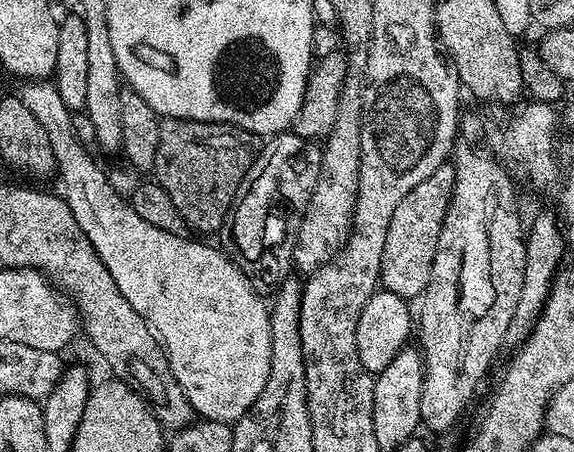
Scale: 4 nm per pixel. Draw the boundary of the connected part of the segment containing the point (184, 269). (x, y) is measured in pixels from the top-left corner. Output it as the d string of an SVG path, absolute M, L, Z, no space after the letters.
M28 79L18 90L20 102L30 110L30 115L42 123L46 139L50 139L50 151L54 151L56 173L60 177L59 192L64 204L70 207L70 215L78 227L90 239L98 259L114 275L118 291L126 295L126 303L144 317L146 324L152 326L163 350L168 354L168 366L178 379L186 399L190 399L193 414L205 421L226 421L235 423L255 401L266 387L270 375L270 309L261 294L248 282L246 275L236 266L227 253L215 244L203 245L200 241L188 241L187 236L179 237L170 231L158 231L150 227L146 219L138 216L138 211L112 186L104 169L91 157L89 146L83 145L74 135L73 110L62 103L55 84L48 79Z

